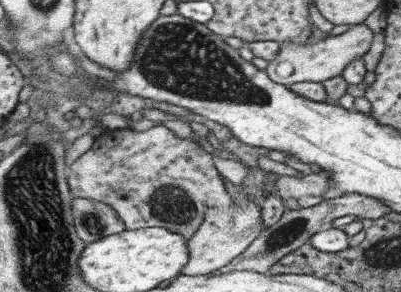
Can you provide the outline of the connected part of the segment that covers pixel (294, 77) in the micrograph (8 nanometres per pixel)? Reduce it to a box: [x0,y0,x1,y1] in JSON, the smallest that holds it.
[264,23,372,85]

